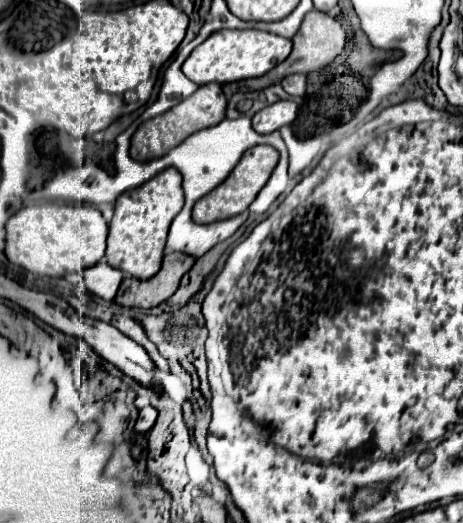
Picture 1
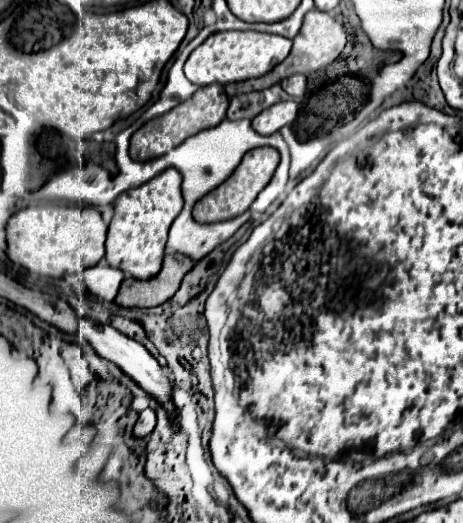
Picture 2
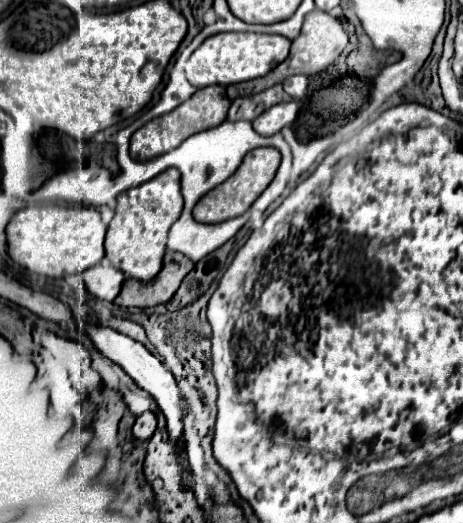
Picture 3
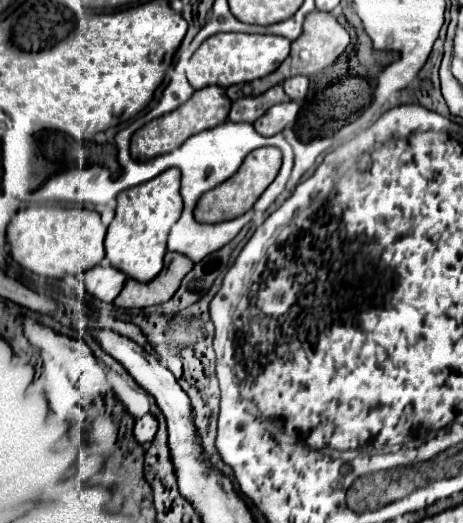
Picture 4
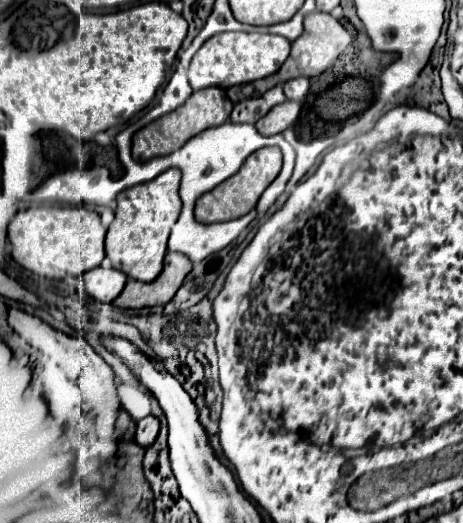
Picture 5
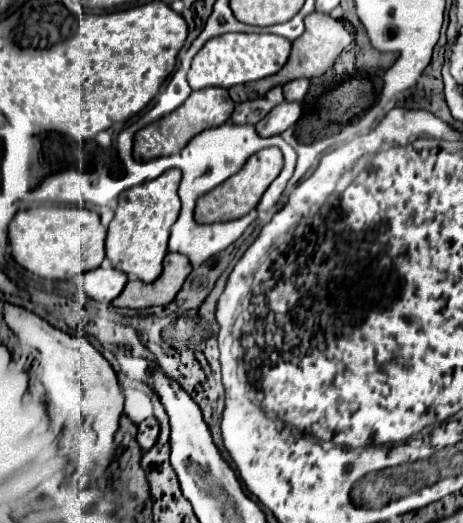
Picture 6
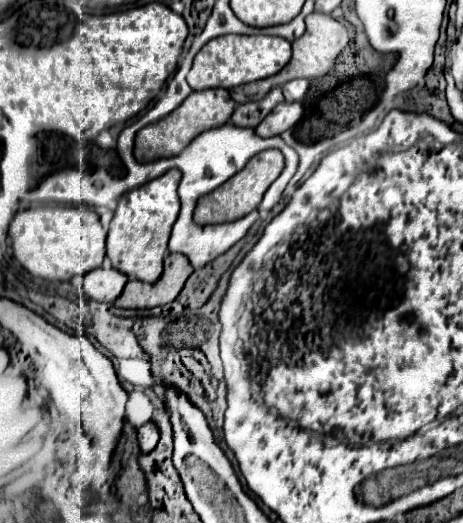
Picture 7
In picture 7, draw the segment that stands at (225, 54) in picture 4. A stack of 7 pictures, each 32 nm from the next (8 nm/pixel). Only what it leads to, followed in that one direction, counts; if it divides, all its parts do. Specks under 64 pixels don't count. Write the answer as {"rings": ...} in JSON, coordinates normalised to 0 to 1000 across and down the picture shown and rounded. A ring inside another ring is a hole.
{"rings":[[[484,65],[458,73],[436,96],[423,103],[419,122],[406,138],[406,161],[415,172],[449,172],[449,168],[505,168],[518,161],[570,153],[579,145],[600,141],[631,107],[631,88],[622,76],[605,69],[518,69],[518,65]]]}

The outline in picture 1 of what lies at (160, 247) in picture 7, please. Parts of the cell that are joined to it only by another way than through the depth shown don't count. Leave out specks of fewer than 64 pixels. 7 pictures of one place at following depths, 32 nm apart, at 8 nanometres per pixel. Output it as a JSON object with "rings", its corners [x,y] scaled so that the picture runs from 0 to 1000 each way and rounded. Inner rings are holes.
{"rings":[[[359,321],[337,333],[328,344],[307,352],[302,359],[268,367],[251,382],[246,417],[238,424],[233,444],[233,474],[229,497],[238,509],[259,512],[268,530],[320,535],[328,532],[350,505],[350,482],[359,467],[359,447],[380,417],[380,409],[397,394],[397,367],[393,367],[393,337],[380,321]]]}

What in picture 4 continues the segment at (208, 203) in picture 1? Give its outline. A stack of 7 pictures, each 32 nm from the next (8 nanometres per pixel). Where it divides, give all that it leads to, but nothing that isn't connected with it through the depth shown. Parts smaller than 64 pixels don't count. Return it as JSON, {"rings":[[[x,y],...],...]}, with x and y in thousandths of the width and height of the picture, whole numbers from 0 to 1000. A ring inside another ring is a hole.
{"rings":[[[562,283],[540,291],[505,337],[497,337],[488,348],[458,359],[428,382],[419,398],[419,417],[428,424],[484,424],[484,421],[505,421],[531,409],[549,394],[549,386],[562,379],[562,371],[596,340],[605,317],[609,317],[609,291],[600,283]]]}

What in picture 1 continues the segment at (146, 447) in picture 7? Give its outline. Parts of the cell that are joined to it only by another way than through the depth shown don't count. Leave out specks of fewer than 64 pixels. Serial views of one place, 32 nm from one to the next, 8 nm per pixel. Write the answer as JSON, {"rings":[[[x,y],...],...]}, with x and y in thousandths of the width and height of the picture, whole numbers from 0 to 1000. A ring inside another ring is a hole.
{"rings":[[[315,776],[302,784],[302,795],[298,795],[298,807],[289,815],[294,830],[320,830],[328,822],[328,811],[337,807],[337,784],[328,776]]]}

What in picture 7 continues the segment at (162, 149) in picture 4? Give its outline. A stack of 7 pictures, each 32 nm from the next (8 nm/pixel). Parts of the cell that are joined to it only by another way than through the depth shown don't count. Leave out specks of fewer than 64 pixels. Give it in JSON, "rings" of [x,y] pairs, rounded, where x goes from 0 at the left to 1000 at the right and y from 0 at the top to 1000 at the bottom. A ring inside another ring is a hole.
{"rings":[[[436,172],[436,176],[415,176],[371,218],[359,226],[307,245],[294,256],[294,275],[289,275],[289,302],[298,310],[328,310],[337,302],[367,302],[389,294],[428,256],[441,249],[479,241],[492,233],[510,207],[510,195],[497,187],[492,172]]]}

